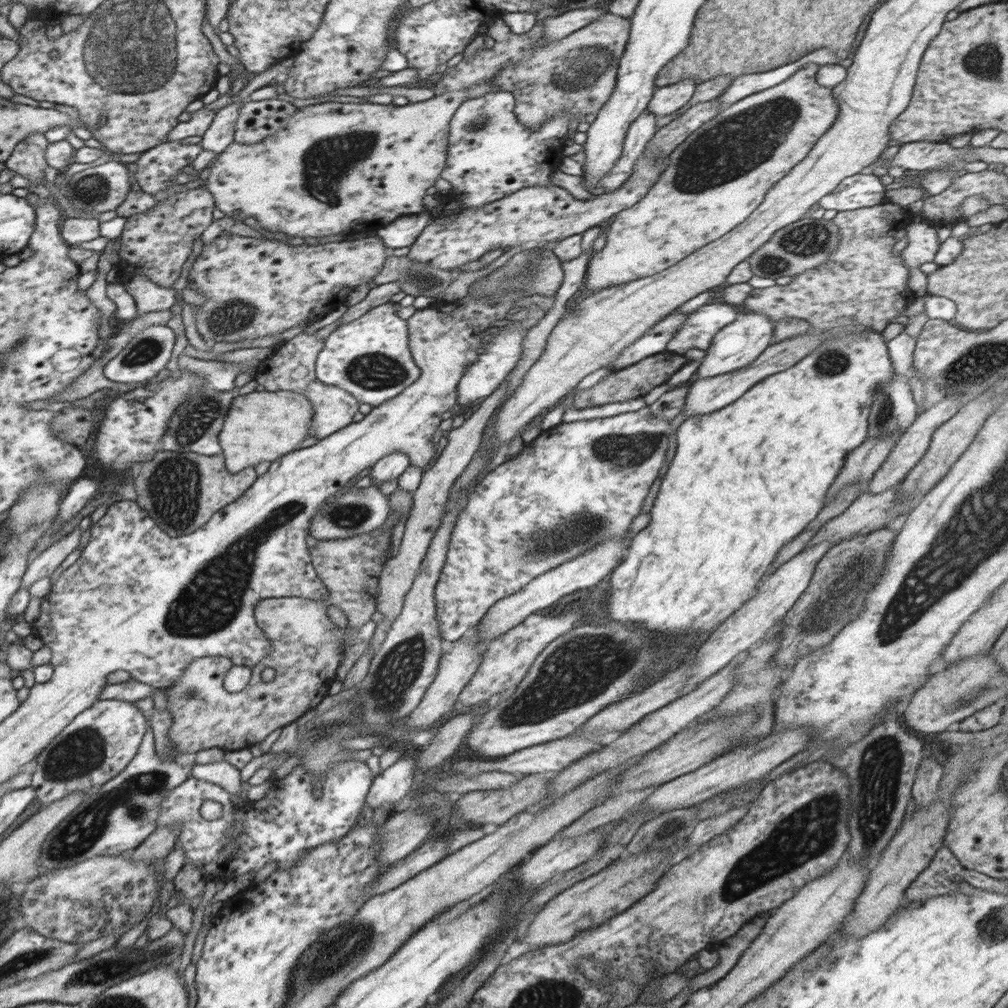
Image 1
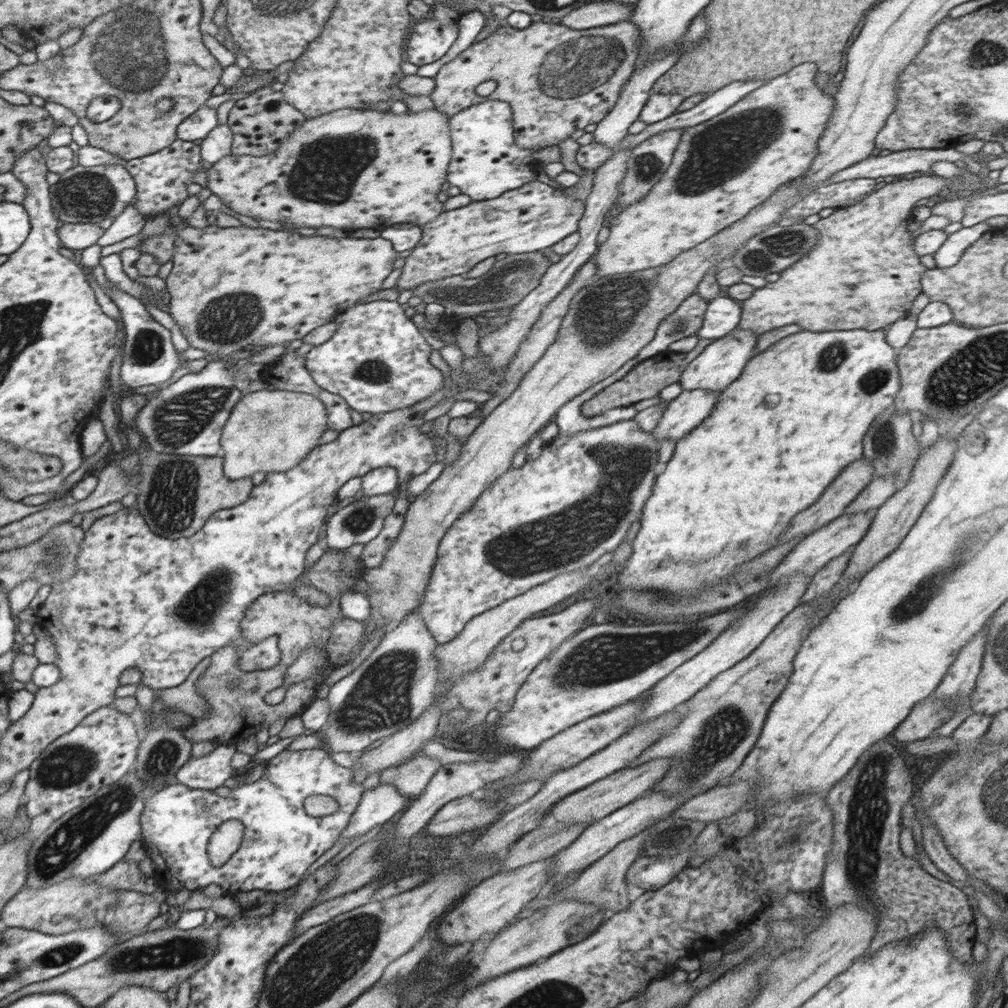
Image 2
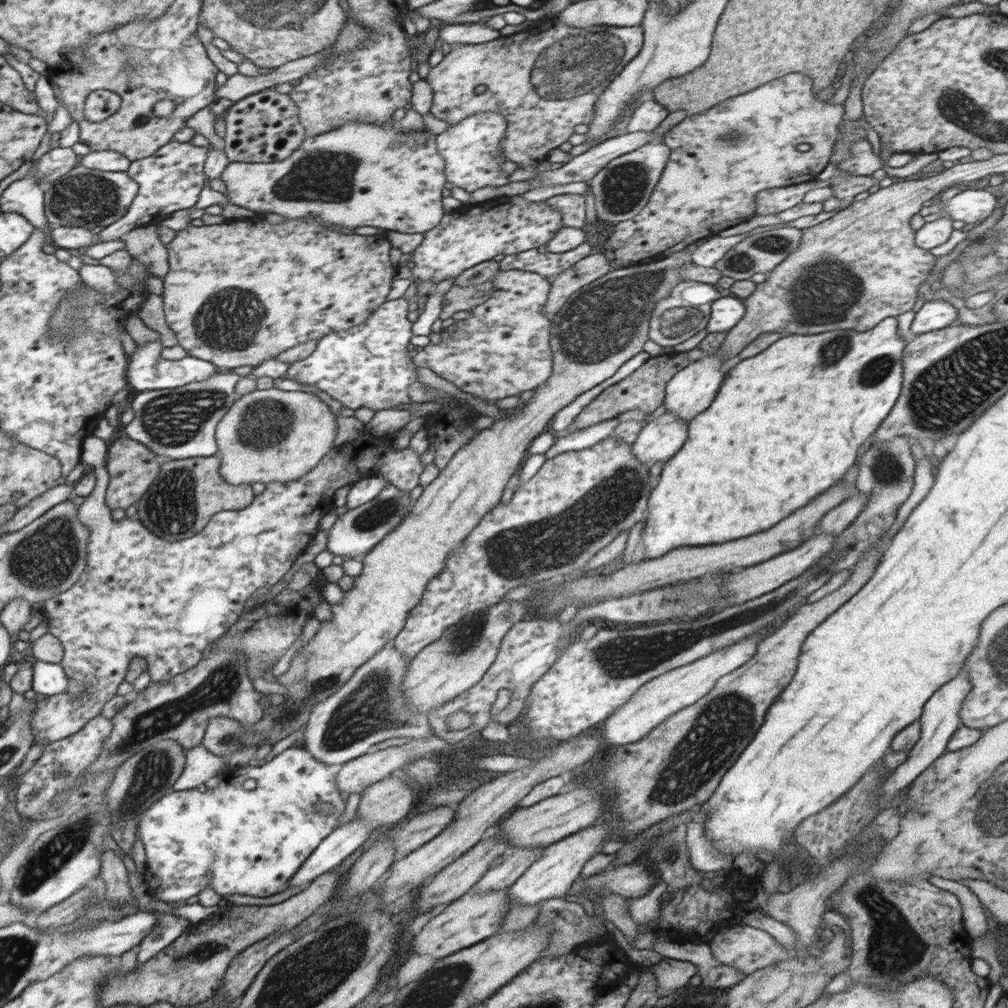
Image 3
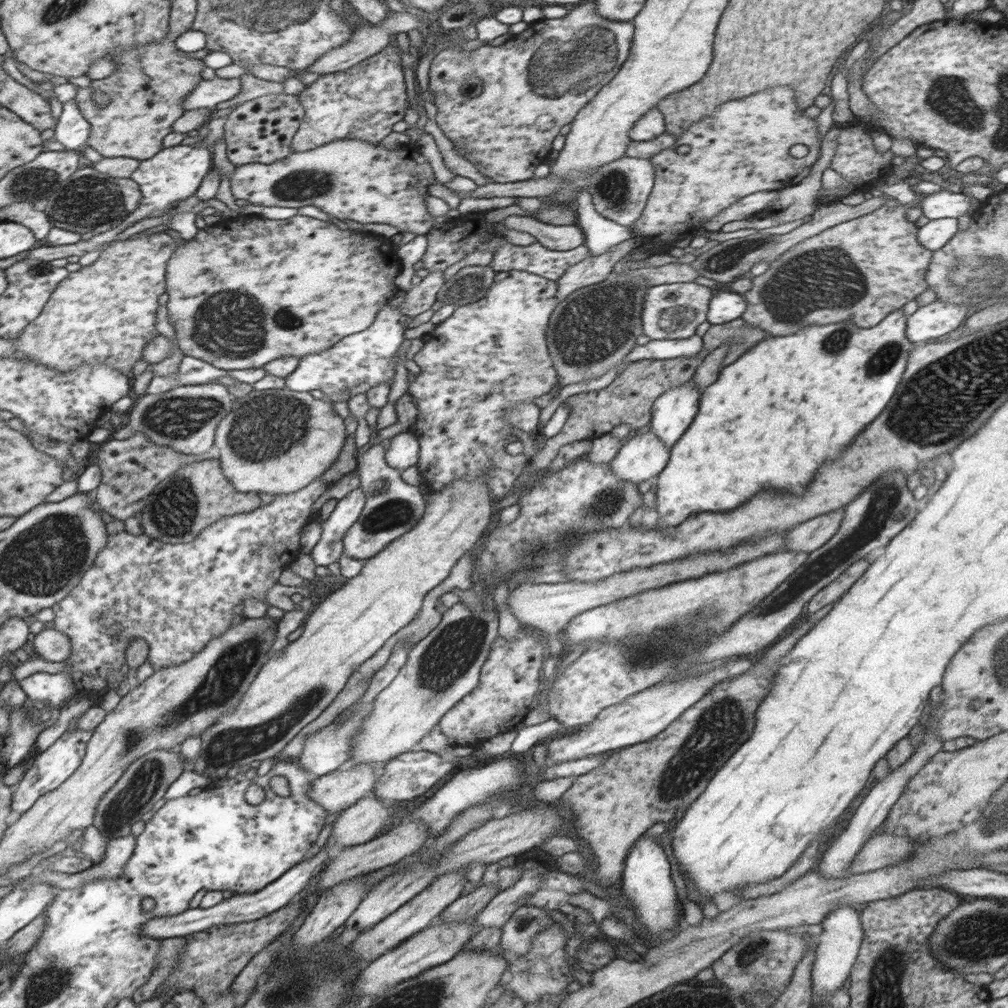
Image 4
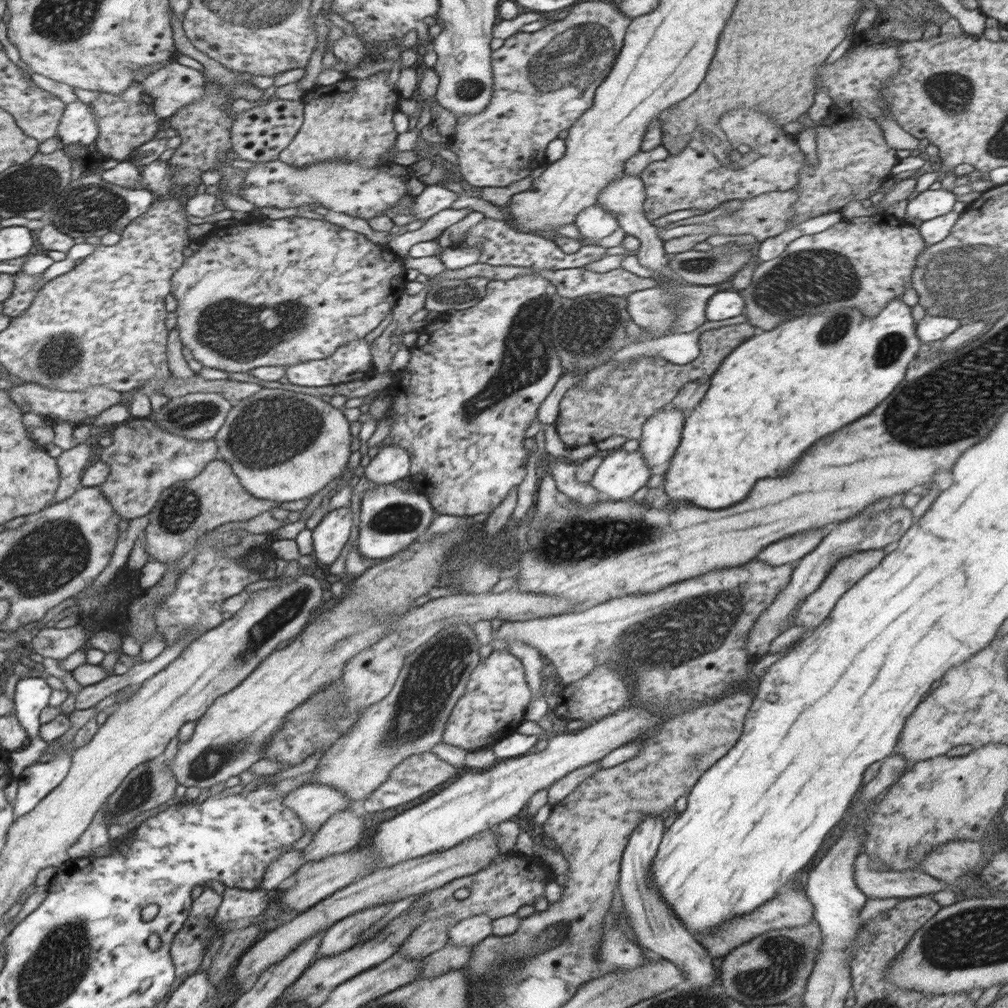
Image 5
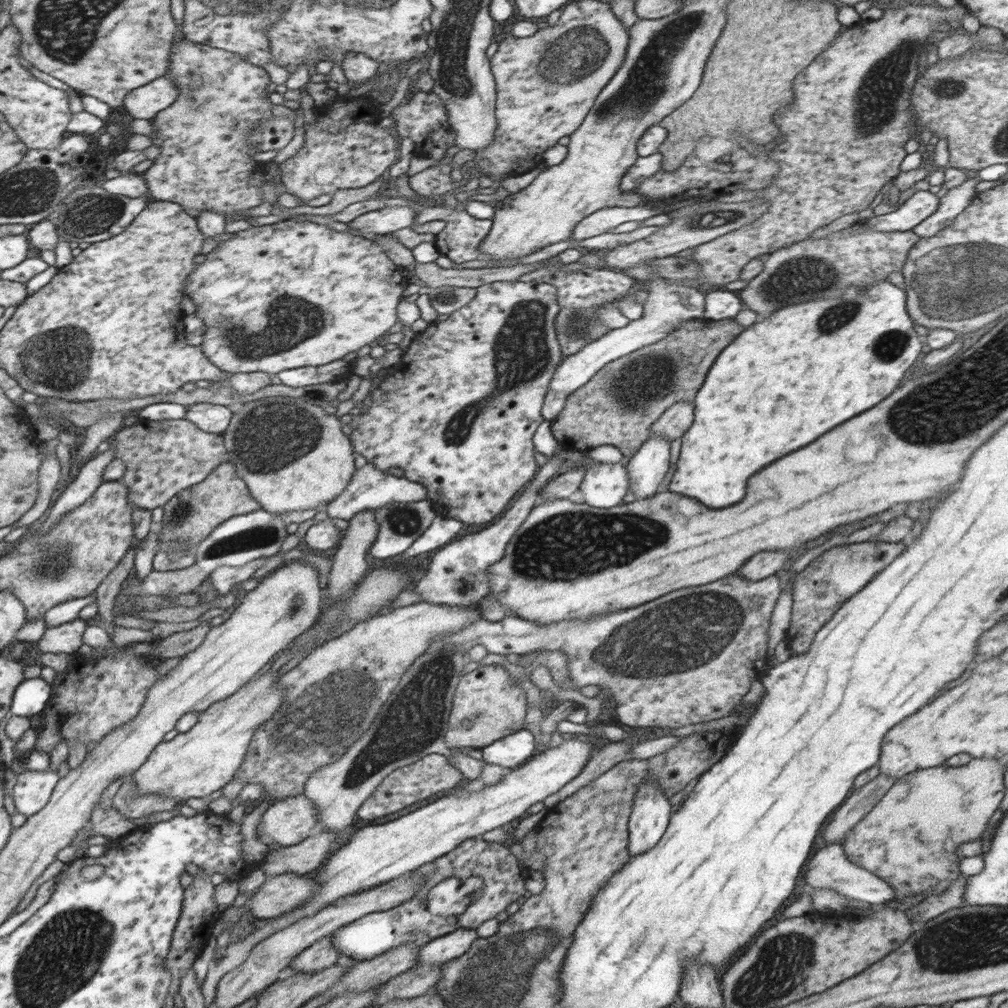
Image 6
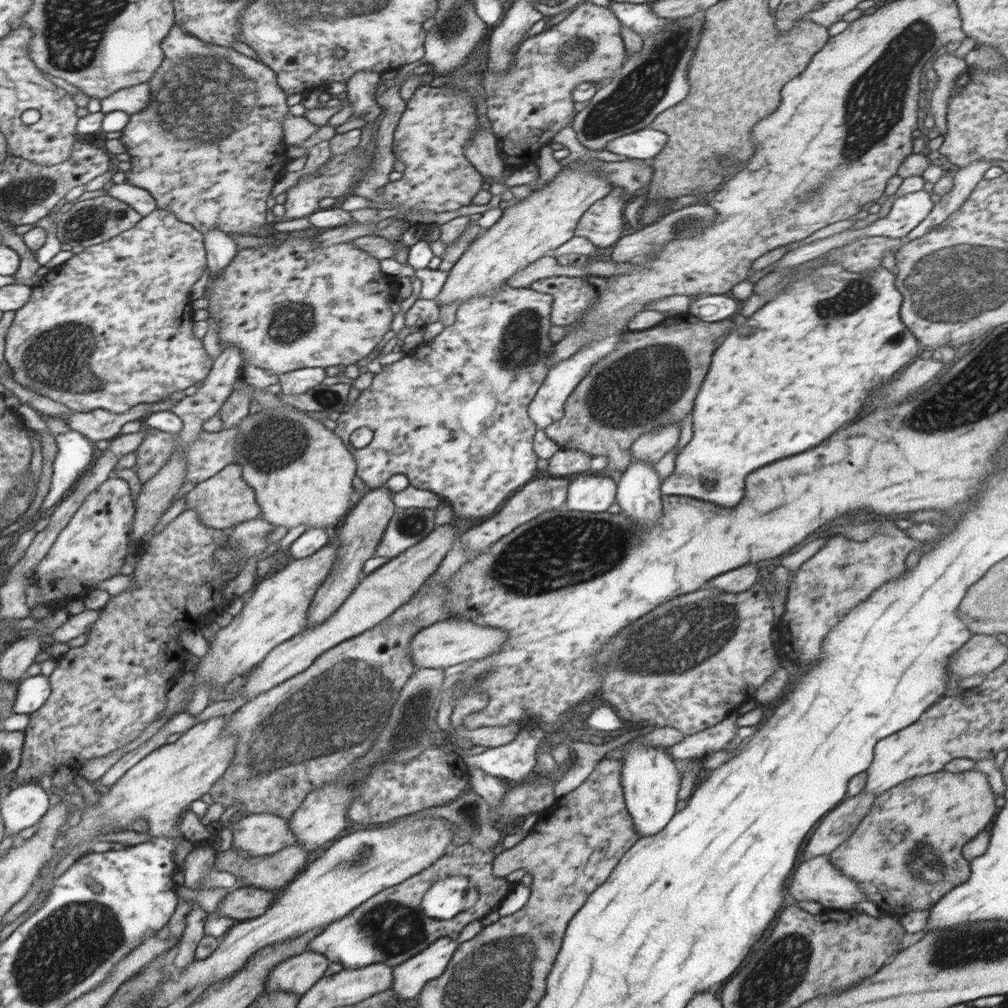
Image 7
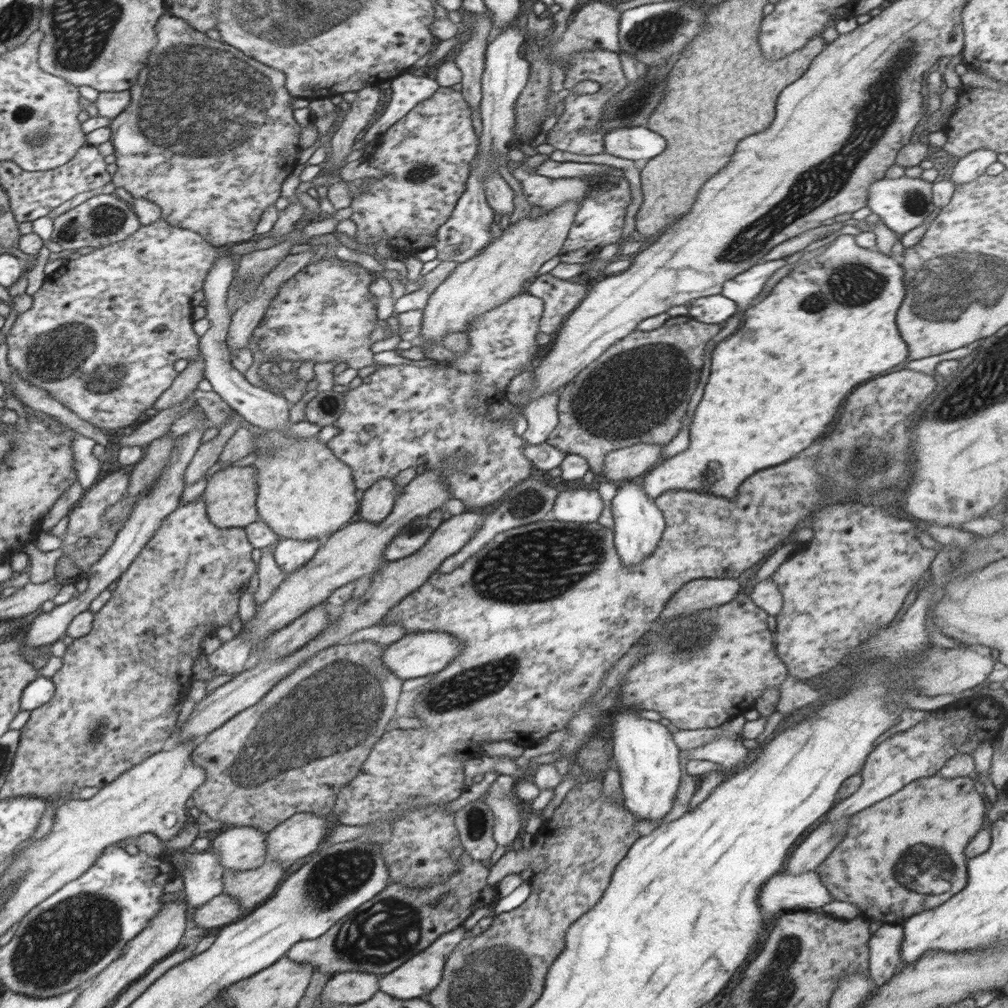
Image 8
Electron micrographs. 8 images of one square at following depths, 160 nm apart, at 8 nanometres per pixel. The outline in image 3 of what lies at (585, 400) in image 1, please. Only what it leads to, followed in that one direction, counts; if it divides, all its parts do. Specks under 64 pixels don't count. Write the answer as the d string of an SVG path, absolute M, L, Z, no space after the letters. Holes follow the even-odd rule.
M727 332L707 333L707 335L698 343L698 346L692 350L650 357L640 368L638 368L638 370L630 373L630 376L605 388L595 400L592 400L592 402L576 416L576 420L572 422L572 426L570 426L568 430L554 434L555 439L564 437L576 430L582 430L592 425L596 425L600 422L616 419L619 415L627 411L638 409L644 411L644 413L652 414L663 403L664 397L666 396L665 388L667 382L677 372L680 372L680 369L686 368L689 364L692 364L701 358L706 358L711 354L715 354L721 347L726 335Z

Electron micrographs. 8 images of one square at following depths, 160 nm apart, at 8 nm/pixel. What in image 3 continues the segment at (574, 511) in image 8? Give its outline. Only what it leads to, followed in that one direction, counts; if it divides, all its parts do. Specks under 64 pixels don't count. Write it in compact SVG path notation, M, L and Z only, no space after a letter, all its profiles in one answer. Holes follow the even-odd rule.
M666 410L660 418L646 424L637 441L631 444L634 457L652 466L658 462L666 463L682 448L690 432L690 422L676 419L674 413Z

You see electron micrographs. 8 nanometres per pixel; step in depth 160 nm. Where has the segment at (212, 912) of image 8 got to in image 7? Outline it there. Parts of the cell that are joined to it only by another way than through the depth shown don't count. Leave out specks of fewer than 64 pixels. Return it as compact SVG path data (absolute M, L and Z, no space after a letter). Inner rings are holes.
M256 887L234 888L218 904L216 913L235 922L262 916L276 900L279 891L264 891Z

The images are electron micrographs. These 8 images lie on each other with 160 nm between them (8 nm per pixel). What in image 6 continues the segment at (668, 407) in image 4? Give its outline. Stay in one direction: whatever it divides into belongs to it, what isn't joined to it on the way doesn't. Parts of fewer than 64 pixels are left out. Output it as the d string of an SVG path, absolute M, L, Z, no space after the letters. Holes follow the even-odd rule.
M649 434L648 441L642 444L637 449L636 455L630 459L626 466L629 478L629 491L636 496L638 499L648 498L654 496L660 486L660 482L664 480L664 477L669 471L670 463L670 443L664 435L652 435Z

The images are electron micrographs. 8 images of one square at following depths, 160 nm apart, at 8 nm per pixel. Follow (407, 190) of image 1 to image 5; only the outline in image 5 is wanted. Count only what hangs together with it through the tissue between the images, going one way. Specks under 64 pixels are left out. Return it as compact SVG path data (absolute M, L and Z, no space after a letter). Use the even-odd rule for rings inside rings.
M280 158L264 163L258 163L246 170L244 187L240 190L240 197L256 207L262 208L292 208L320 203L328 210L344 212L356 218L376 218L390 211L390 206L409 196L404 179L410 178L408 172L405 175L382 172L379 166L368 168L359 162L349 160L321 160L316 164L296 168L290 164L284 164Z

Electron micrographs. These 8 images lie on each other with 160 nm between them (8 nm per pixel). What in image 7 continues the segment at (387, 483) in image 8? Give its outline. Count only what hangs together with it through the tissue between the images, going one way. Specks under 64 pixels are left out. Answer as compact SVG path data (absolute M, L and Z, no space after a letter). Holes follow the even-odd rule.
M378 487L368 491L345 516L344 526L340 528L336 544L338 544L339 554L332 567L328 578L320 585L316 591L307 612L307 626L314 626L319 622L324 622L329 616L332 616L340 605L350 596L360 582L360 575L364 568L364 562L368 560L375 552L388 527L389 520L395 511L395 502L393 494L384 487Z

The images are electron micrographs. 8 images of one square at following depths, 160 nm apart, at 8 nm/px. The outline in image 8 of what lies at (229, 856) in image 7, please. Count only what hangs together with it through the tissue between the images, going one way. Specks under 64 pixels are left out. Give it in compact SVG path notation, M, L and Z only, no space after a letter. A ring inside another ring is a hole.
M269 860L258 868L224 872L224 895L236 899L244 911L252 912L275 894L285 869Z

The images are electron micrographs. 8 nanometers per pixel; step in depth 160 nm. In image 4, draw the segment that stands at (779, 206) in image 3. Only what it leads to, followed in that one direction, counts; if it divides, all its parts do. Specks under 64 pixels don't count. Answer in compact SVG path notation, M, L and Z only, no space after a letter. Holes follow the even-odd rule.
M762 190L744 198L738 202L723 208L722 211L711 216L702 226L706 231L718 232L724 224L732 220L752 219L757 212L764 210L774 200L778 200L780 190Z

